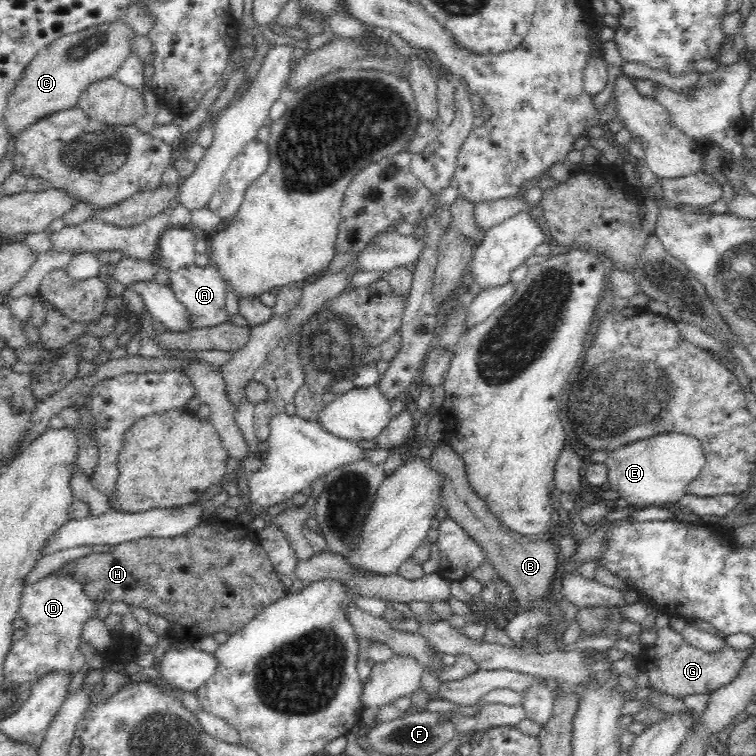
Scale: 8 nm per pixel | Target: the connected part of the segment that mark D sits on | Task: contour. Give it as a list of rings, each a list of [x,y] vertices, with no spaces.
[[[54,571],[39,581],[27,584],[20,595],[20,604],[17,610],[17,616],[26,621],[26,634],[12,644],[10,652],[6,655],[3,662],[3,682],[6,684],[16,684],[14,688],[17,694],[17,700],[9,712],[16,712],[30,696],[32,685],[46,673],[52,671],[68,671],[70,674],[78,672],[86,664],[84,655],[78,650],[83,626],[90,620],[96,618],[96,603],[84,593],[84,587],[80,582],[74,580],[72,575],[64,575]]]

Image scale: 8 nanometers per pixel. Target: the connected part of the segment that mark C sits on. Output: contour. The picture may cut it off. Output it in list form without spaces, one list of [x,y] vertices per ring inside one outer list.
[[[122,19],[96,24],[80,32],[62,36],[48,44],[28,64],[12,92],[8,94],[8,106],[4,110],[4,123],[10,137],[20,134],[38,119],[77,106],[84,89],[97,80],[114,76],[122,63],[132,54],[132,40],[137,35]]]

